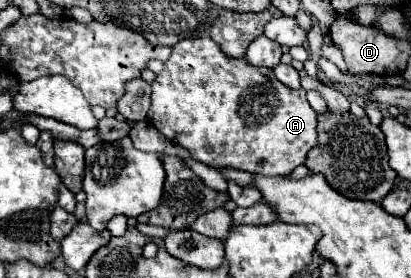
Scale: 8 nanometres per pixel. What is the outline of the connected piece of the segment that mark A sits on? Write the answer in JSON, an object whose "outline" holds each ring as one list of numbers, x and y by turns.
{"outline":[[196,37,196,39,184,39,180,43,176,43,172,47,172,55,170,59,164,63,164,69,156,75,156,79,152,81,152,105,150,105,150,111,148,111,148,117,146,117,166,139,182,145,184,149,188,149,192,153,192,157,196,161,202,161,214,169,222,169,222,167,236,167,236,169,242,169,242,171,248,171,248,173,258,173,258,175,290,175,294,167,302,165,306,161,306,153,316,145,316,119,318,119,318,113,310,107,308,99,306,99,306,91,304,89,298,89,298,91,292,91,288,89,286,85,282,85,274,71,268,69,268,67,254,67,250,65,244,57,242,59,232,59,232,57,226,57,218,43,210,37]]}

